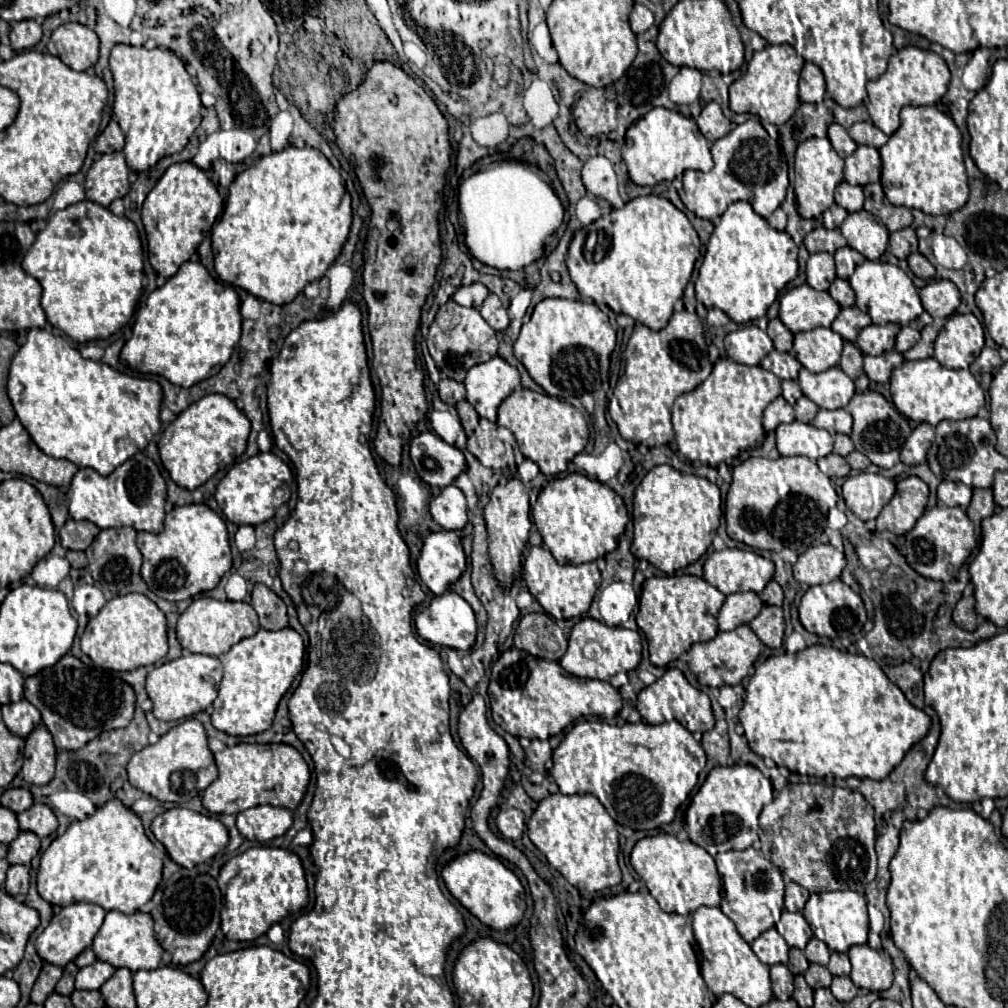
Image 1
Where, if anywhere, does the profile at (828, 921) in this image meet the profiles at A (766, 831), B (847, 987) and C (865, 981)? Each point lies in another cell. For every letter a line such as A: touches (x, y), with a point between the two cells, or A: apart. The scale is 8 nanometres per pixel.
A: touches (835, 890)
B: apart
C: touches (855, 945)

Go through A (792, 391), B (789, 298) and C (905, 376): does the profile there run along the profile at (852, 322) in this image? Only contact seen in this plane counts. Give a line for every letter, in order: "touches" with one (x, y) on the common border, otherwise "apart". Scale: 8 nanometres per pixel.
A: apart
B: touches (835, 316)
C: apart

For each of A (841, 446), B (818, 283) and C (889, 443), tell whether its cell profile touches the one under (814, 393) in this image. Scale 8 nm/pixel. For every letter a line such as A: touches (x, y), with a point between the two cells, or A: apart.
A: apart
B: apart
C: touches (849, 401)

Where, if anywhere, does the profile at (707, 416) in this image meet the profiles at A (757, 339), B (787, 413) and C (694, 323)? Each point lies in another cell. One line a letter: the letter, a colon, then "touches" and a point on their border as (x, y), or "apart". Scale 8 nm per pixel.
A: touches (741, 363)
B: touches (763, 412)
C: touches (680, 395)

